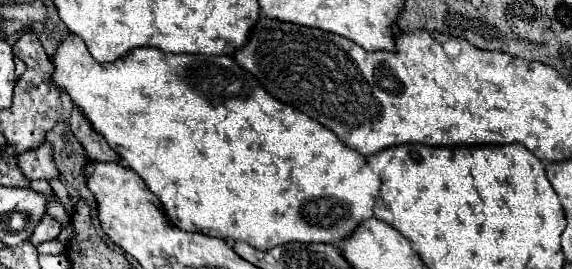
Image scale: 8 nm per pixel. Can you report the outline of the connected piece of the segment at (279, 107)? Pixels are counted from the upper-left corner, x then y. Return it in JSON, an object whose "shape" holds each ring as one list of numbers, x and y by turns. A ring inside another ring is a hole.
{"shape":[[70,34,58,44,58,48,52,56,50,84,54,88,66,92,72,98,74,106,80,108,80,112,88,118,92,128,98,130,98,134,112,146,112,150,116,150,116,154,120,156,120,162,124,166,128,166,130,170,134,170,144,180,148,190,158,196,166,216,180,230,200,232,200,234,216,236,216,238,224,238,224,240,228,240,228,238,230,240,244,240,258,250,270,250,274,246,288,244,288,242,304,242,304,244,328,242,328,244,336,244,342,238,346,238,362,220,372,218,374,200,380,192,380,178,370,170,370,166,366,164,366,158,360,156,358,152,354,152,352,148,344,146,336,138,334,132,320,126,316,120,308,118,306,114,302,114,302,112,298,112,298,110,294,110,294,108,290,108,290,106,286,106,286,104,282,104,274,98,270,98,268,92,264,92,260,88,260,84,252,76,248,76,248,72,244,72,230,56,166,54,158,48,142,46,142,48,130,50,128,54,116,58,114,62,96,62,90,56,84,40]]}

